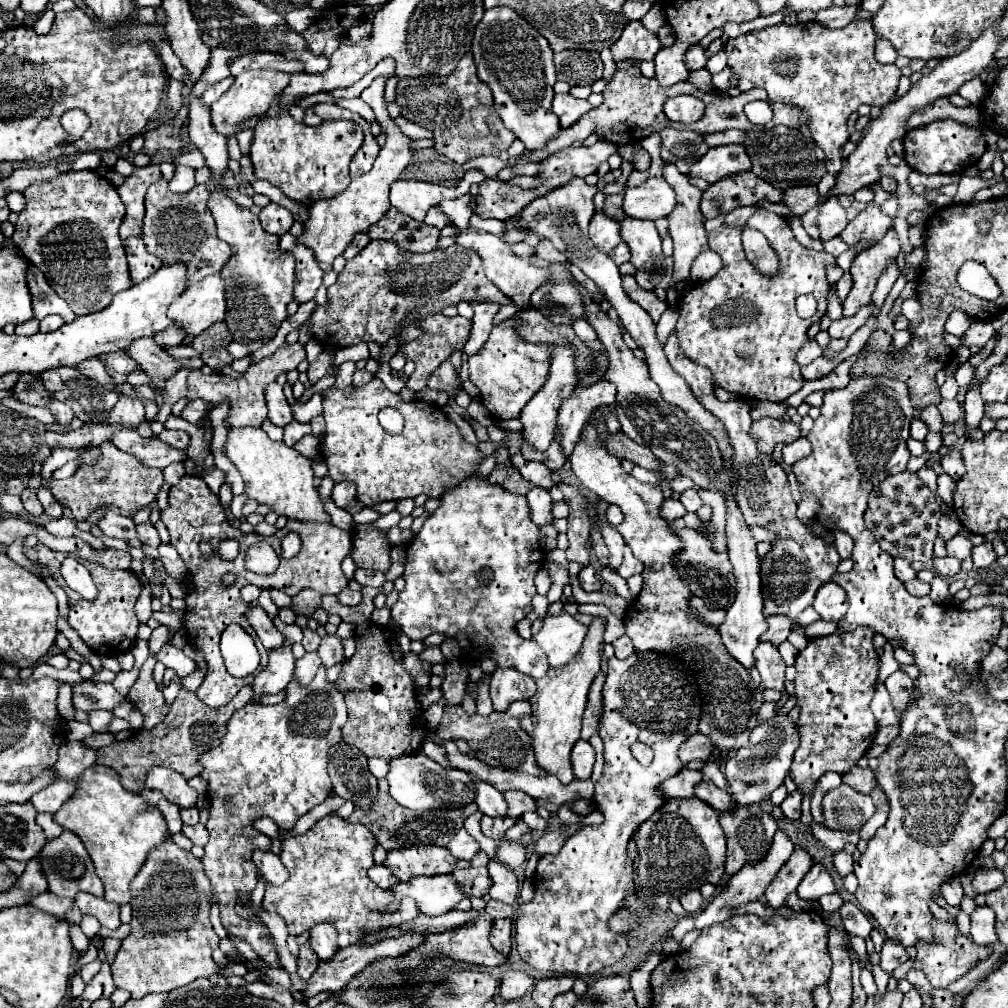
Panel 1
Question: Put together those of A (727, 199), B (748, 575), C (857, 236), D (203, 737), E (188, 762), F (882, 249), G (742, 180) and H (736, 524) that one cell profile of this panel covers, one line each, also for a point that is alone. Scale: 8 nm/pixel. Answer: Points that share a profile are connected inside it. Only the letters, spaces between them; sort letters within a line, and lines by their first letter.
A G
B H
C
D E
F

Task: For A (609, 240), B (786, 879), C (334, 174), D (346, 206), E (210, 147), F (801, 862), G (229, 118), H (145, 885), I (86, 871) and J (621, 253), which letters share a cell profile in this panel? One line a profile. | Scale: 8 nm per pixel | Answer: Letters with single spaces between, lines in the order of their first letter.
A
B F
C
D
E
G
H
I
J

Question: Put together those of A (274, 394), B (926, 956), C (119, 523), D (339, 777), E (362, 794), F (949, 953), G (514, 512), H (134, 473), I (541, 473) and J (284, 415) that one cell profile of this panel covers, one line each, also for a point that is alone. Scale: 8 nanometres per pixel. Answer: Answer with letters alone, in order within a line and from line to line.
A J
B F
C
D E
G
H
I

